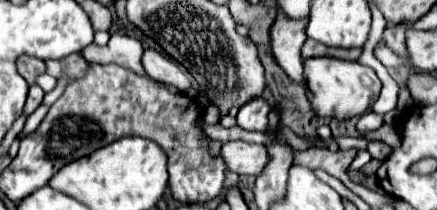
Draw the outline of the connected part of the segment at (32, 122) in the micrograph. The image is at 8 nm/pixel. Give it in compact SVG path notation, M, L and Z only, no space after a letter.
M40 105L28 119L26 119L26 125L24 125L24 129L22 129L22 133L18 133L18 137L16 139L24 139L26 135L30 135L38 125L40 125L40 121L44 119L44 115L46 115L46 111L48 111L48 107L44 107L44 105Z

